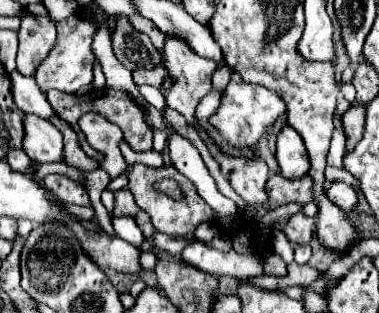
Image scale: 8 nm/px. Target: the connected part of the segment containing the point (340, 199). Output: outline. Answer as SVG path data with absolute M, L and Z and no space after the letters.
M333 182L331 184L331 188L327 190L327 198L335 204L335 206L339 206L343 212L351 212L351 210L355 210L355 206L357 206L357 190L355 188L351 188L351 186L347 186L345 182Z

